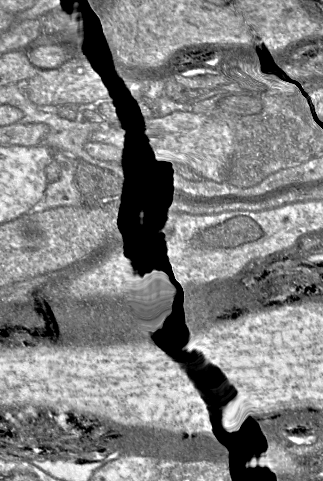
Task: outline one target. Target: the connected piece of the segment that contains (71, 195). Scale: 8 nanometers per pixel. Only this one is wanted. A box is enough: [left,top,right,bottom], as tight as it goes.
[30,149,82,212]

